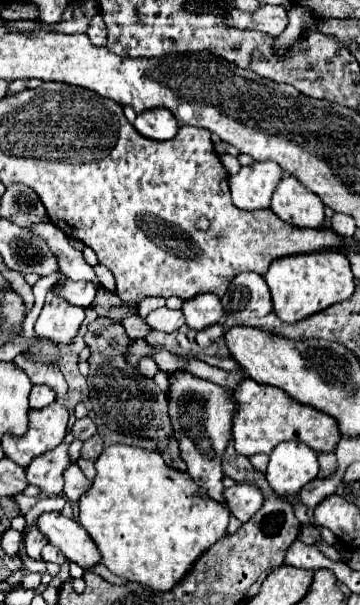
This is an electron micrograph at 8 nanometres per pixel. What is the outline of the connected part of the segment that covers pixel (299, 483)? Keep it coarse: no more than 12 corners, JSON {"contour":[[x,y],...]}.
{"contour":[[281,443],[269,455],[269,487],[309,524],[299,489],[319,473],[317,453]]}

